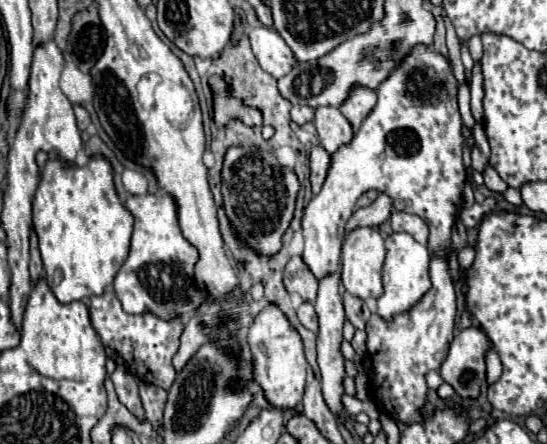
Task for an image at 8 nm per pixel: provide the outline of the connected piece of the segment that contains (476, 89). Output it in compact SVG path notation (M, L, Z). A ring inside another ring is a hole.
M475 62L471 70L471 112L477 122L483 120L483 74L481 74L481 64Z

